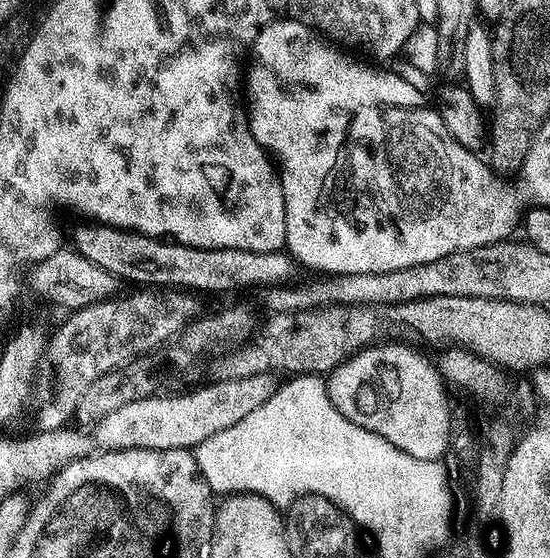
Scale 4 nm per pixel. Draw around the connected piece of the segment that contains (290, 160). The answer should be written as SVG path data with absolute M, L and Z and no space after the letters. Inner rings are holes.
M283 18L280 20L274 20L273 23L262 28L260 34L256 38L256 42L250 47L248 53L248 67L244 72L244 92L246 88L246 96L250 99L248 103L248 119L250 122L250 129L252 134L256 138L256 142L261 148L266 149L267 153L276 161L277 167L280 169L280 175L282 177L282 189L284 190L284 210L286 211L286 248L295 261L303 269L315 268L318 274L333 274L340 275L354 275L354 274L384 274L385 272L391 272L392 270L404 270L405 268L411 268L412 266L420 266L421 264L427 264L428 262L436 262L438 258L448 258L448 254L456 254L457 252L467 252L473 248L483 248L489 244L500 244L504 240L511 239L515 235L514 227L516 229L520 224L520 212L518 214L518 204L514 201L514 192L509 188L505 179L499 178L493 167L485 159L482 160L478 157L477 151L460 146L460 142L451 140L450 132L446 128L445 120L442 120L438 112L428 105L426 100L405 80L402 76L397 76L394 72L377 72L374 68L369 68L366 64L361 64L353 55L347 54L341 47L335 46L333 43L327 42L315 29L309 28L306 23L296 22L292 18Z

